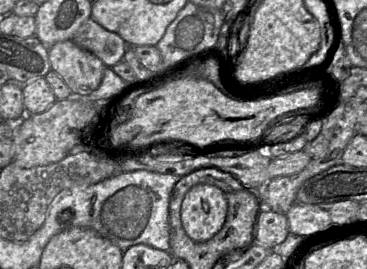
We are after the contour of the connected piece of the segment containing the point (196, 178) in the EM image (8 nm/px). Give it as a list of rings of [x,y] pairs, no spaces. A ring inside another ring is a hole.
[[[203,168],[185,175],[174,186],[169,202],[169,217],[179,219],[182,201],[187,192],[198,184],[209,184],[220,188],[225,194],[244,188],[233,175],[217,168]]]

